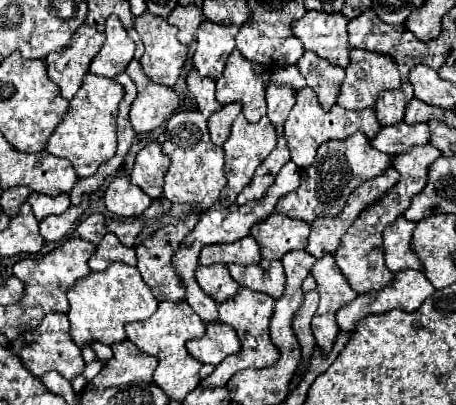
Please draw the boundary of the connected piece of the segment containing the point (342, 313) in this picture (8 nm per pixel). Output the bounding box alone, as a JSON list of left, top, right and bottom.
[335,270,435,332]

